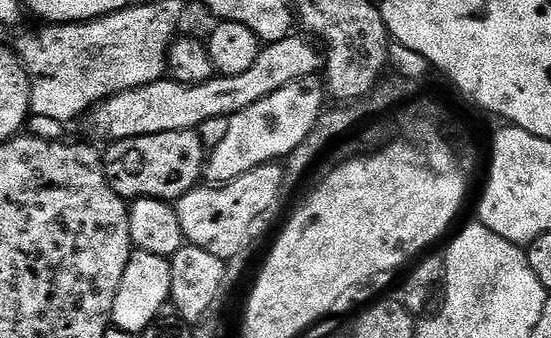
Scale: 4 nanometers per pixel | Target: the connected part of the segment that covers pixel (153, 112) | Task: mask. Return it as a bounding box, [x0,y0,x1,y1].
[86,34,325,142]

